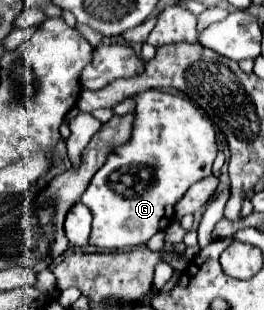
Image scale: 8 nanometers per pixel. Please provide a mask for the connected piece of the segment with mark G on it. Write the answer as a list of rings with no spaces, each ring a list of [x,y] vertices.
[[[146,90],[136,100],[132,138],[114,150],[94,174],[82,194],[94,222],[90,244],[100,248],[124,248],[146,244],[156,232],[174,220],[174,204],[198,180],[212,174],[216,160],[216,132],[212,120],[187,97]]]

